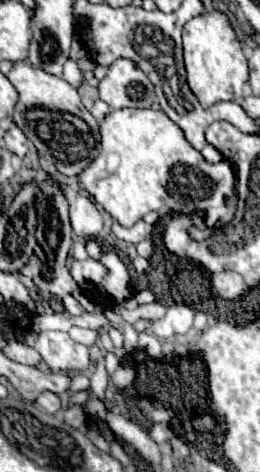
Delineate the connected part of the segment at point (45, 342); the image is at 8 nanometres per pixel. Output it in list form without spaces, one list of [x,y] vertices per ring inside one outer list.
[[[64,331],[38,333],[34,349],[40,351],[42,361],[52,371],[74,373],[74,371],[82,371],[84,367],[90,365],[88,347],[72,341],[70,335]]]

